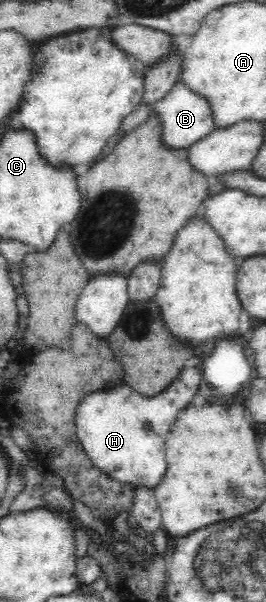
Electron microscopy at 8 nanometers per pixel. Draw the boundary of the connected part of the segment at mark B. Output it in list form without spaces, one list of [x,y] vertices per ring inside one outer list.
[[[181,66],[181,70],[179,71],[179,80],[170,89],[170,92],[161,100],[151,104],[152,111],[162,125],[161,144],[171,150],[187,149],[197,141],[202,141],[203,137],[208,136],[208,134],[211,134],[216,129],[213,125],[213,118],[211,118],[210,105],[208,105],[206,99],[194,95],[192,90],[184,87],[184,83],[182,83],[182,69],[183,66]]]

